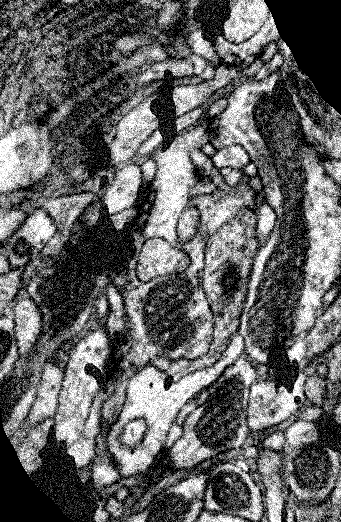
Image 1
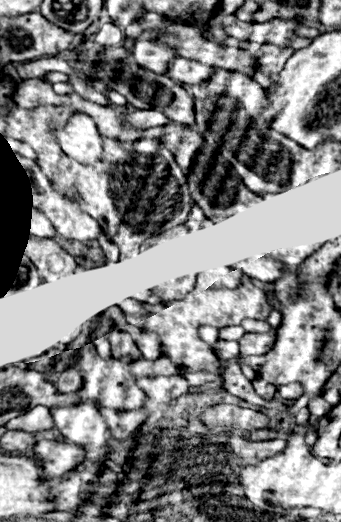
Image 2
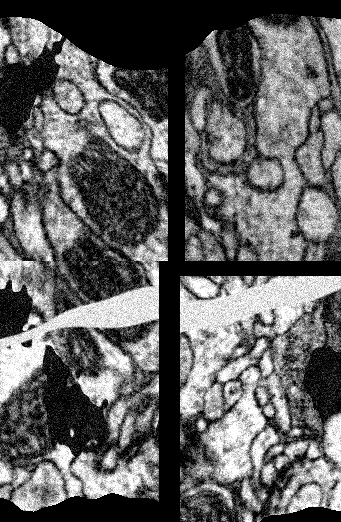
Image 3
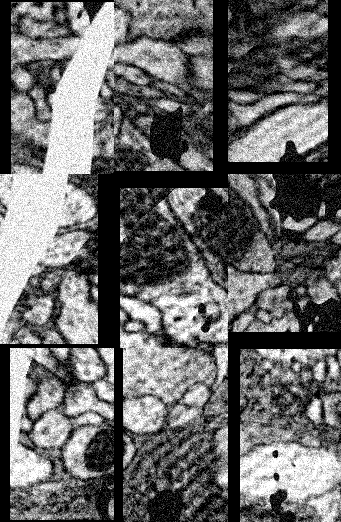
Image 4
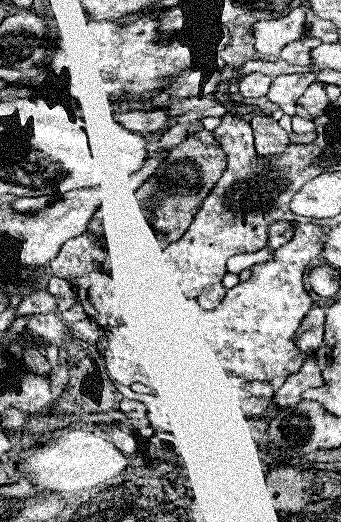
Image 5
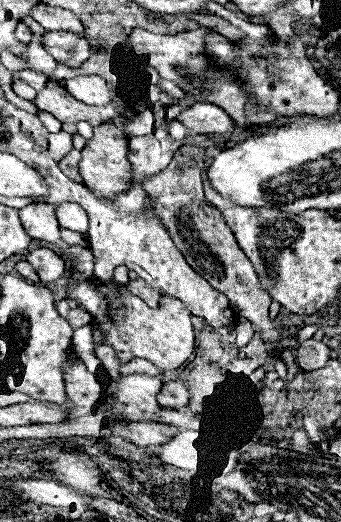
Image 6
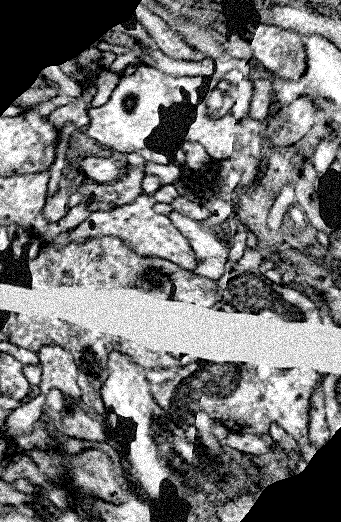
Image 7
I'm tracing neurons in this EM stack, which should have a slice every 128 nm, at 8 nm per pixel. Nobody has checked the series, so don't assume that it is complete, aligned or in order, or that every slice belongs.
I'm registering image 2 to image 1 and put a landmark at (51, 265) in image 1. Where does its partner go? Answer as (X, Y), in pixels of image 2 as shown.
(68, 376)

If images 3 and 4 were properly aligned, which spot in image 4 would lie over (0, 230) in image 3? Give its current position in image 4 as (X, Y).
(169, 85)

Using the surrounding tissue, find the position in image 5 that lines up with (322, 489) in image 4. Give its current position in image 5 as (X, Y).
(24, 492)

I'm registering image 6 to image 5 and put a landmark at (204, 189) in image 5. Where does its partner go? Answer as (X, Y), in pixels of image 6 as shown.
(173, 215)

